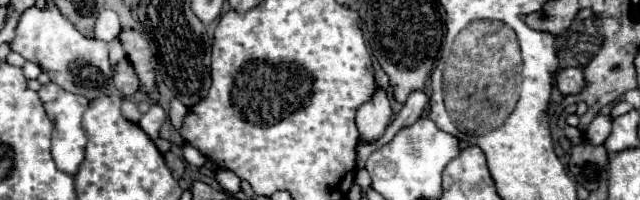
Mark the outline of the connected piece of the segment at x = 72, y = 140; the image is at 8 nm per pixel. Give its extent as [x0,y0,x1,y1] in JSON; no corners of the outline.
[39,83,89,175]

